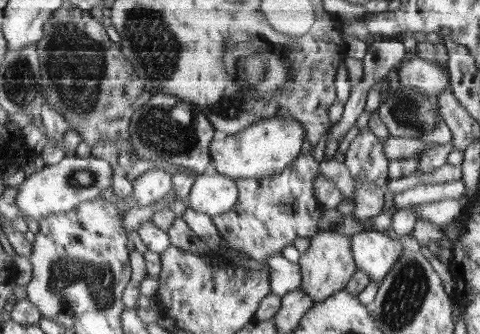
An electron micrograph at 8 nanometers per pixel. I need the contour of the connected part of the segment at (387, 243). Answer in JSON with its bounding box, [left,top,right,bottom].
[352,232,405,285]

